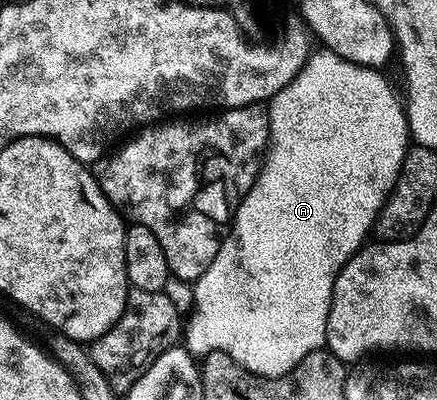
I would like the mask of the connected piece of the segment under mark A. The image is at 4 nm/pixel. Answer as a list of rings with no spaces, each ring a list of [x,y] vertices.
[[[312,52],[307,62],[301,67],[301,71],[297,71],[295,78],[285,87],[281,87],[281,91],[277,91],[266,106],[267,118],[271,124],[271,136],[267,152],[261,162],[259,177],[242,201],[234,206],[229,232],[220,240],[219,250],[213,263],[209,263],[205,275],[201,275],[198,281],[194,282],[195,314],[192,315],[191,322],[188,325],[186,322],[185,325],[185,347],[196,358],[202,359],[208,353],[221,351],[258,377],[283,377],[297,368],[305,359],[305,355],[309,355],[314,349],[324,348],[327,339],[329,307],[337,275],[343,270],[345,263],[349,263],[354,253],[358,253],[363,248],[370,238],[367,236],[376,228],[379,213],[385,207],[389,195],[395,190],[395,184],[409,148],[407,110],[400,94],[398,97],[394,87],[382,77],[384,74],[380,70],[372,69],[369,65],[353,63],[336,53],[322,52]]]

